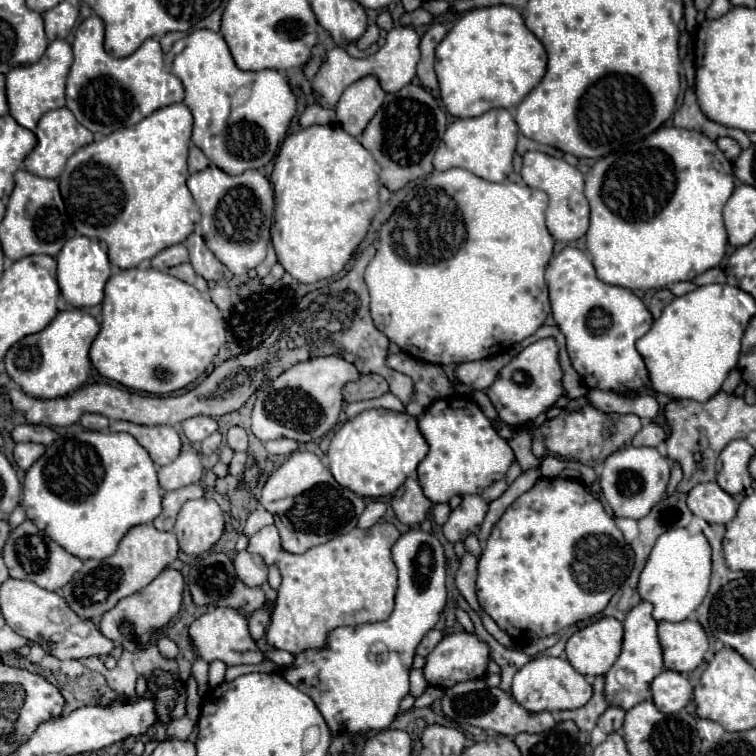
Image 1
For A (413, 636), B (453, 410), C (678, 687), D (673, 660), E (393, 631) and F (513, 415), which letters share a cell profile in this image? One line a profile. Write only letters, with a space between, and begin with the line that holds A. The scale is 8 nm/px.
A E
B
C
D
F

